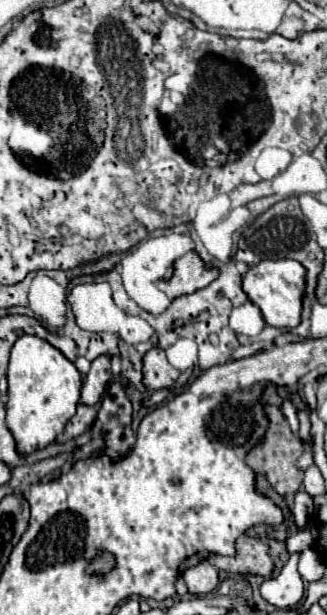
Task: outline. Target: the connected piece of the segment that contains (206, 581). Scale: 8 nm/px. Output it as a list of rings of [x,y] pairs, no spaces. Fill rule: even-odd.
[[[201,561],[199,565],[187,569],[183,573],[183,579],[187,583],[189,593],[209,593],[217,587],[219,579],[217,579],[217,569],[213,565],[209,565],[207,561]]]

